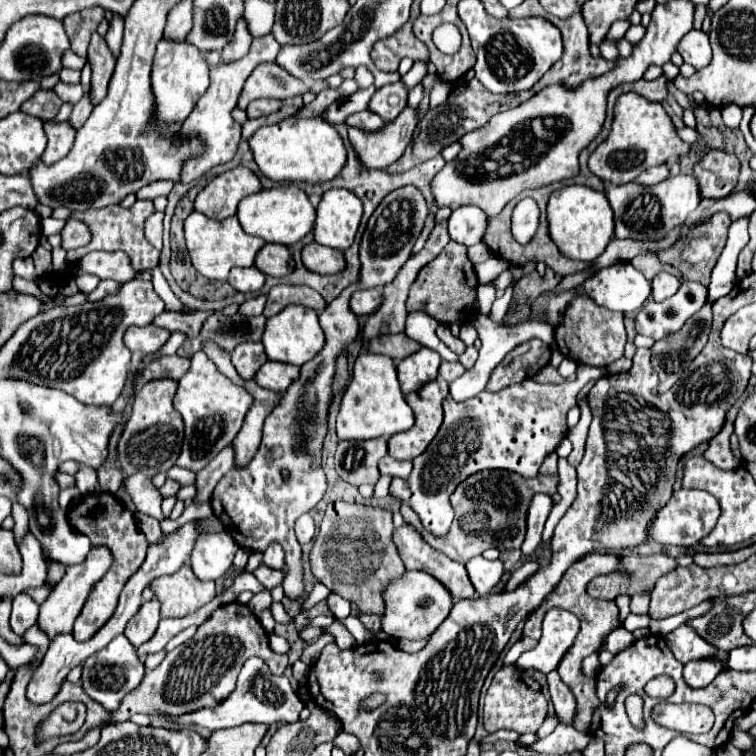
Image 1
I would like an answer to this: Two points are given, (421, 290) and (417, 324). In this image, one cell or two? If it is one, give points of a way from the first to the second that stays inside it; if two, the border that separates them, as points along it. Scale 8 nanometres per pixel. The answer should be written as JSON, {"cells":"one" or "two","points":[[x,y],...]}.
{"cells":"two","points":[[409,312],[417,310],[426,311],[427,314],[430,314],[432,317],[434,317],[434,319],[437,319],[439,324]]}

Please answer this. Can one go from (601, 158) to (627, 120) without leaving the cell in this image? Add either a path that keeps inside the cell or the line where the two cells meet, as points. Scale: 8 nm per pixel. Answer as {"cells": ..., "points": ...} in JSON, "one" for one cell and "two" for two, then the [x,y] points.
{"cells":"one","points":[[603,154],[614,147]]}

